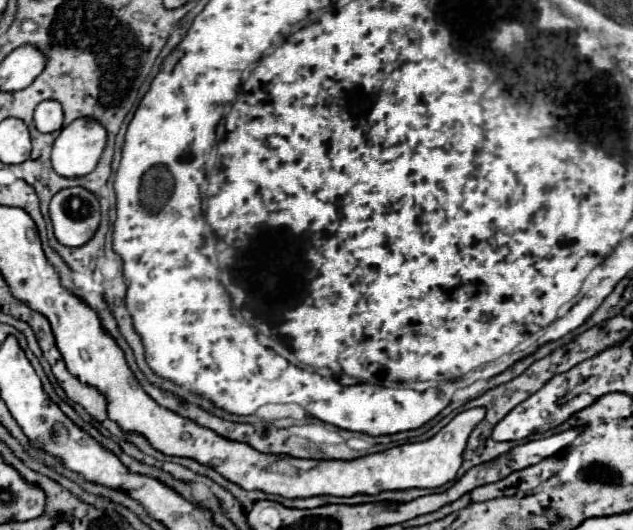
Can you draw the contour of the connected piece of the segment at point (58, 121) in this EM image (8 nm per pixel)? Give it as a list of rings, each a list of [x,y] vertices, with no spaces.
[[[44,100],[34,110],[34,124],[40,132],[56,132],[62,128],[64,112],[56,100]]]

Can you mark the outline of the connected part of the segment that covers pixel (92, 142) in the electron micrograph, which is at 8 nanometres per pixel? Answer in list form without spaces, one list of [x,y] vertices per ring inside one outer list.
[[[78,118],[66,128],[52,148],[52,166],[60,176],[76,178],[90,174],[106,146],[106,128],[98,120]]]

